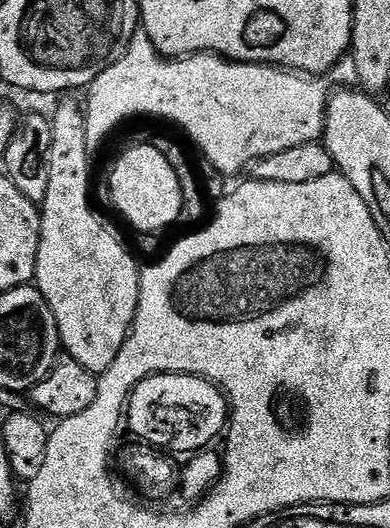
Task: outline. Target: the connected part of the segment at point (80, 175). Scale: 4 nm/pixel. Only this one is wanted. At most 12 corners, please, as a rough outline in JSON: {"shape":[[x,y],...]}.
{"shape":[[85,111],[50,114],[34,285],[91,374],[132,331],[141,267],[88,199]]}

